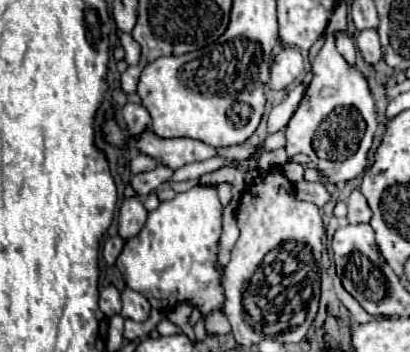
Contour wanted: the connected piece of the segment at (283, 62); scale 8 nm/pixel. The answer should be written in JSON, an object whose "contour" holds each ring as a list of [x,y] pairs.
{"contour":[[[284,47],[270,67],[270,85],[272,89],[286,89],[302,71],[302,55],[294,47]]]}

